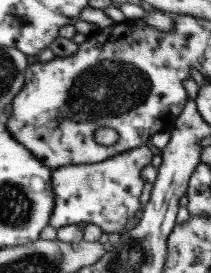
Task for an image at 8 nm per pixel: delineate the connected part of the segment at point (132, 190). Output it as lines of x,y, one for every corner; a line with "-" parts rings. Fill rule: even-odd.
149,143
138,148
130,148
112,158
94,164
73,164
58,167
52,170
52,191
56,197
56,205
48,224
59,229
68,225
96,224
104,233
125,232
125,226
133,216
140,214
140,194
142,194
145,181
142,179
142,169
151,164
155,149

